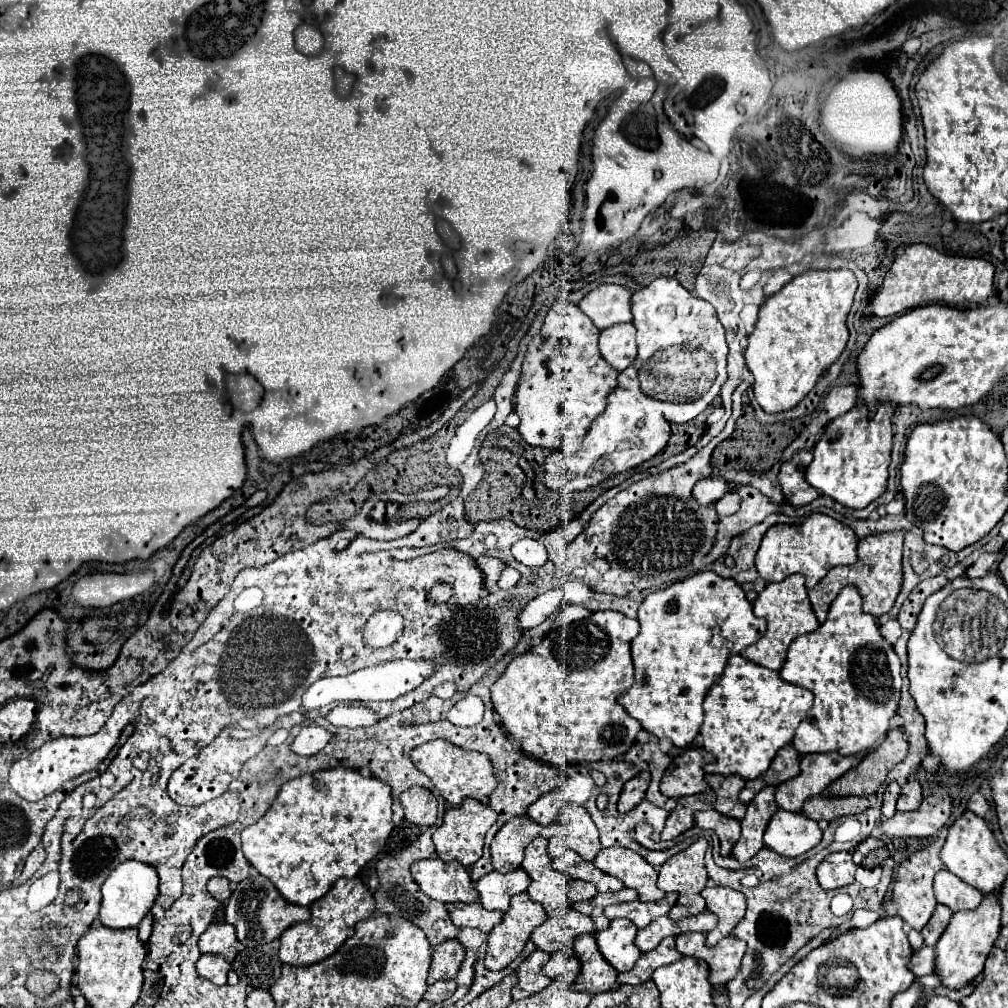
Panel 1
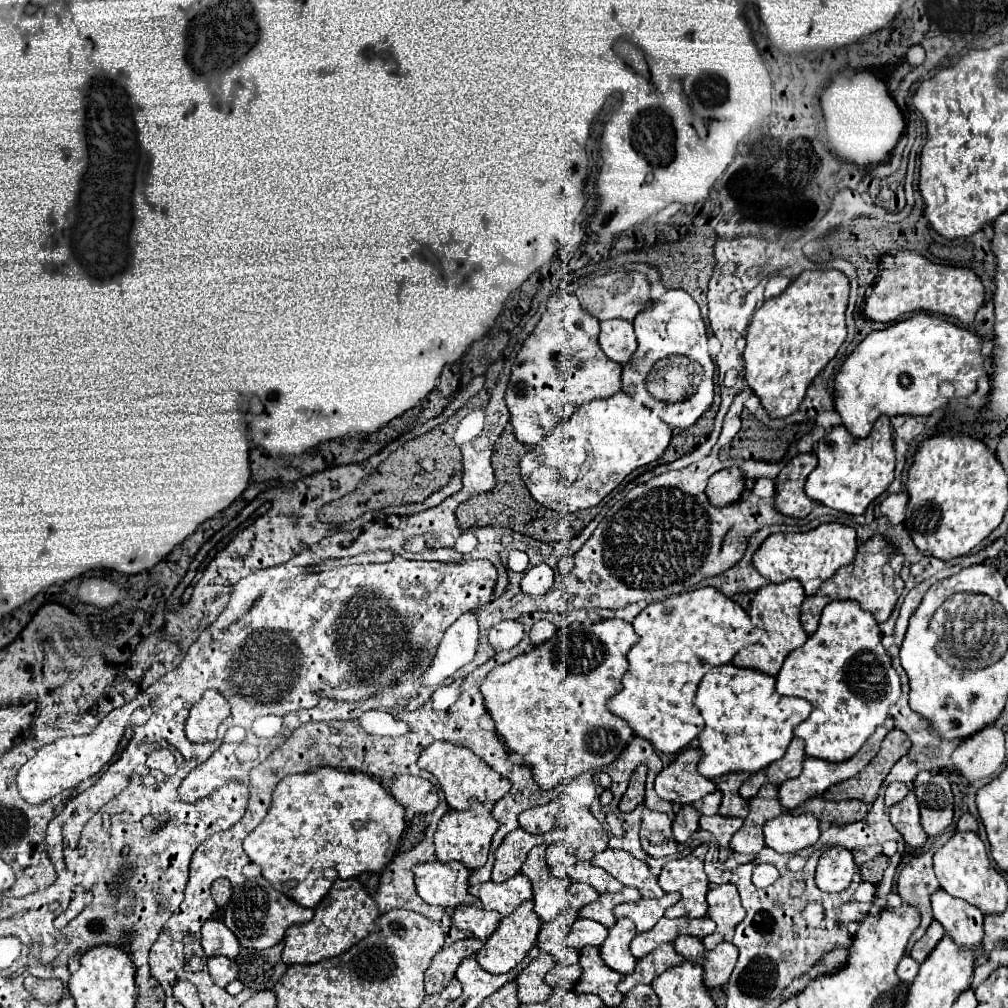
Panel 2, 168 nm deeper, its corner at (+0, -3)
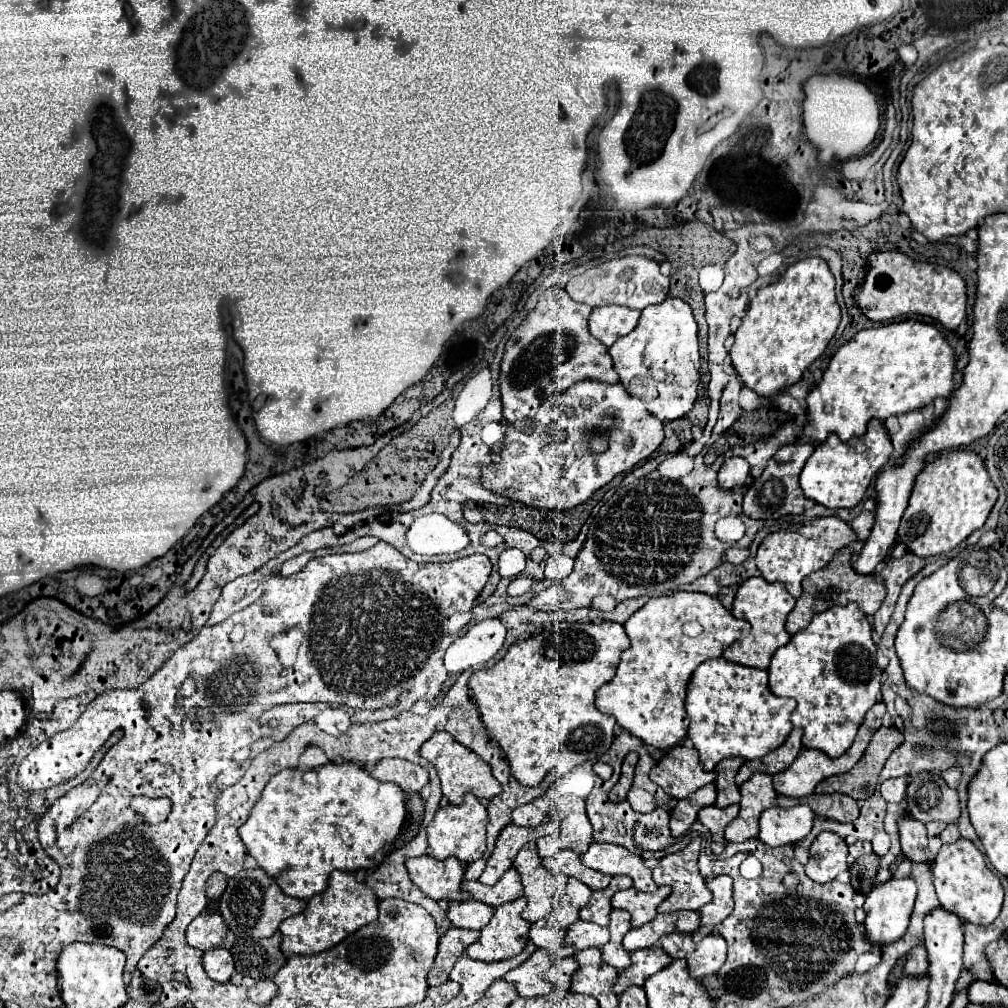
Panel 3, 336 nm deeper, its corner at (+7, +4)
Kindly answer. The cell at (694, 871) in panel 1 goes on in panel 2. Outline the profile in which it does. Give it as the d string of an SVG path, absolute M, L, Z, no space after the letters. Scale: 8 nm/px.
M700 844L692 854L684 856L684 858L678 858L678 860L670 860L662 868L662 872L658 876L660 888L664 892L680 892L682 894L680 902L666 910L666 914L664 914L666 918L702 918L702 916L706 916L706 912L708 912L708 902L706 902L708 878L706 878L704 870L704 860L707 852L708 846Z

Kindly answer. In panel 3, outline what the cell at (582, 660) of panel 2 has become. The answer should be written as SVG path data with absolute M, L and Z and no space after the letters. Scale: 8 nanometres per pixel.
M603 621L603 623L557 623L551 629L541 631L529 639L513 643L505 657L489 667L479 669L469 679L469 689L479 705L483 725L497 739L501 751L507 757L511 775L527 787L537 787L541 779L567 755L571 759L571 769L585 761L597 761L613 743L615 719L603 715L595 705L595 691L609 683L617 671L621 653L629 647L623 625Z

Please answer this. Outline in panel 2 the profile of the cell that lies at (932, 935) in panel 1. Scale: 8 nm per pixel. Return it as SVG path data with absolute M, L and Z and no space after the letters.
M932 922L930 928L924 932L924 936L914 944L914 948L910 950L910 956L916 960L916 962L924 962L926 956L934 950L934 946L938 944L938 940L944 936L944 926L940 922Z

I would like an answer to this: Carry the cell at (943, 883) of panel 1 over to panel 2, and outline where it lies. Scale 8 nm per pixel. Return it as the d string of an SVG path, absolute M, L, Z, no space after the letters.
M936 890L932 894L932 910L934 920L942 922L946 934L958 940L958 946L970 948L982 942L984 916L976 906L950 896L946 890Z

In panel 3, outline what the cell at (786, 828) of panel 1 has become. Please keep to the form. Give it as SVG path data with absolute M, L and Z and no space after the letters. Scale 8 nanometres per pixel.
M807 805L789 809L769 807L759 819L759 839L769 847L783 847L805 839L813 829L813 811Z

